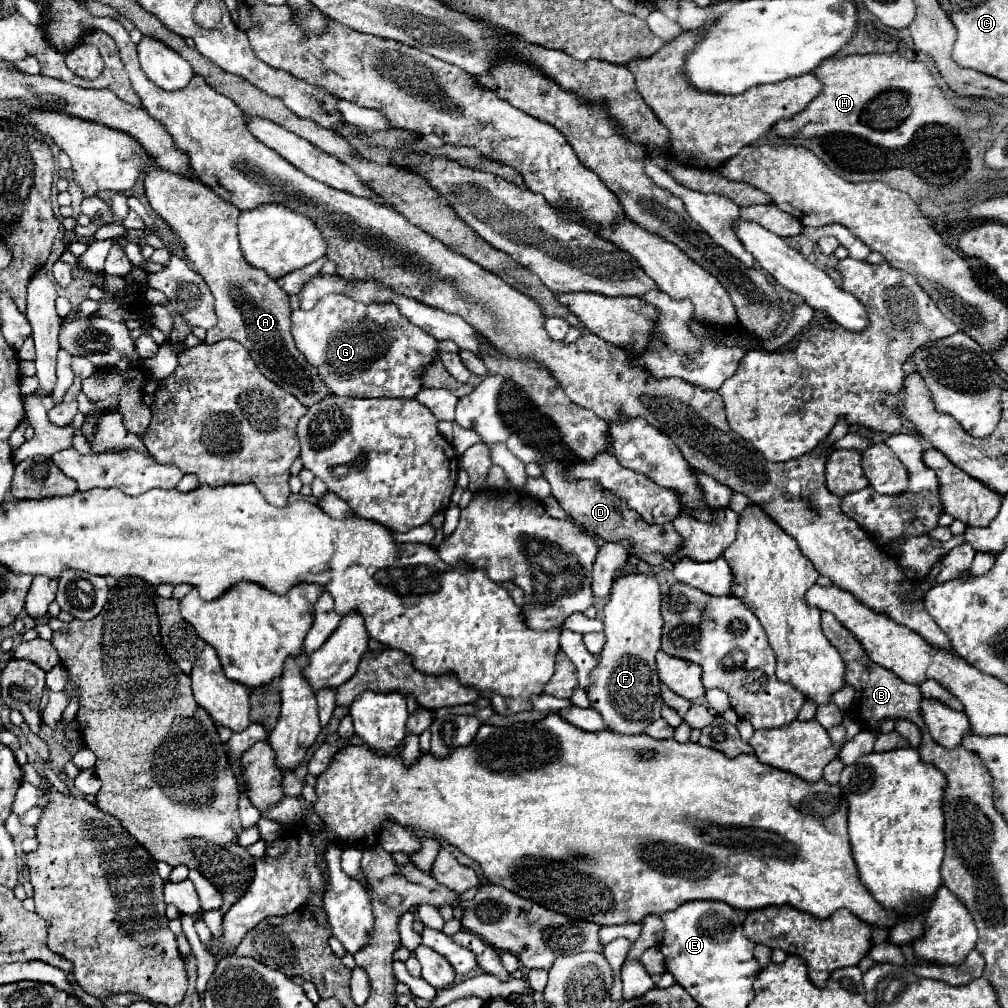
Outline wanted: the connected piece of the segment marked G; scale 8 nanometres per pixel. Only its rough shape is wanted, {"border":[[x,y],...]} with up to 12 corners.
{"border":[[392,304],[292,312],[336,396],[412,398],[436,338]]}

